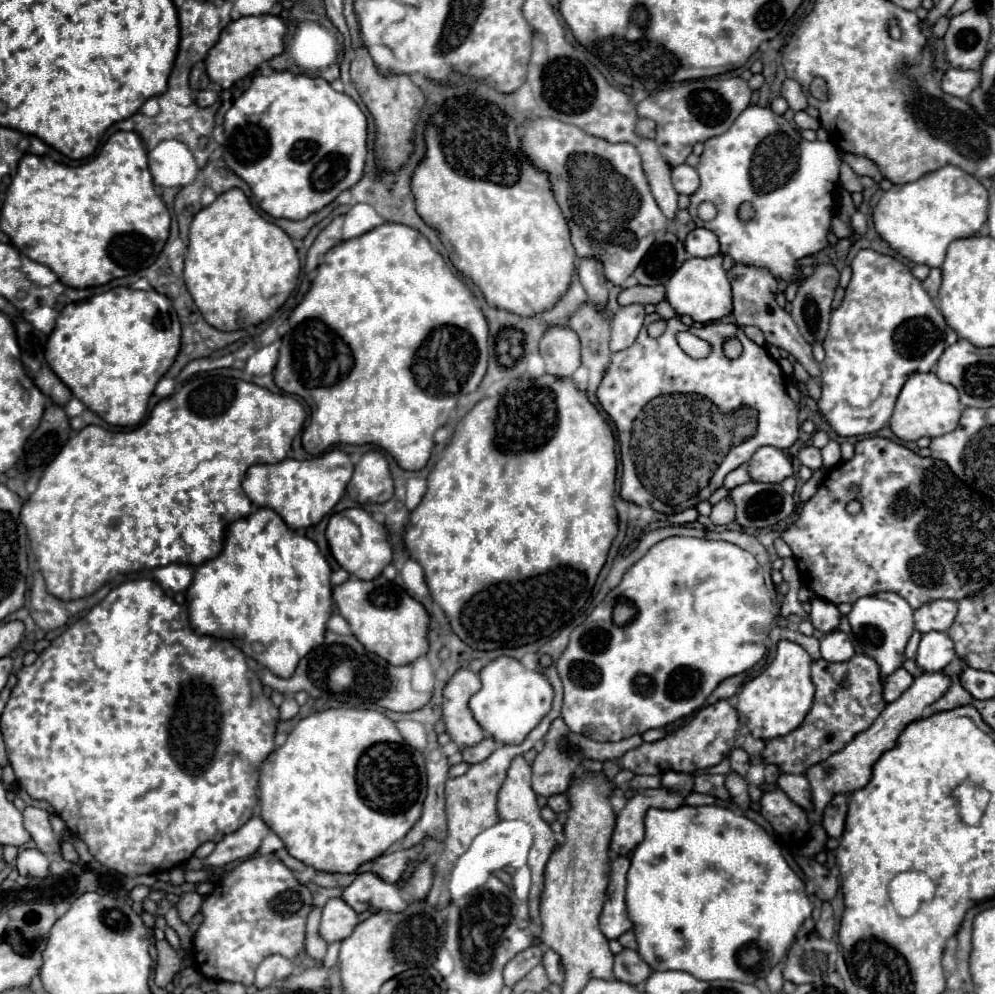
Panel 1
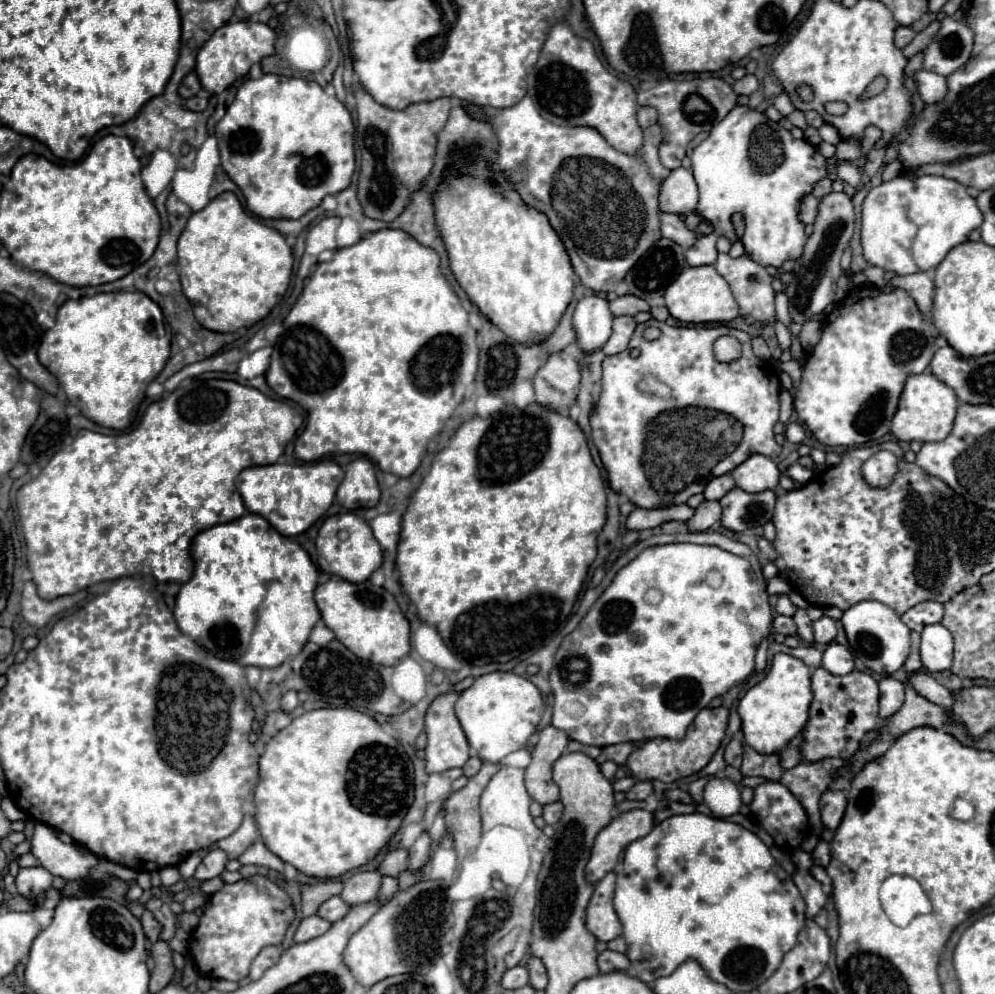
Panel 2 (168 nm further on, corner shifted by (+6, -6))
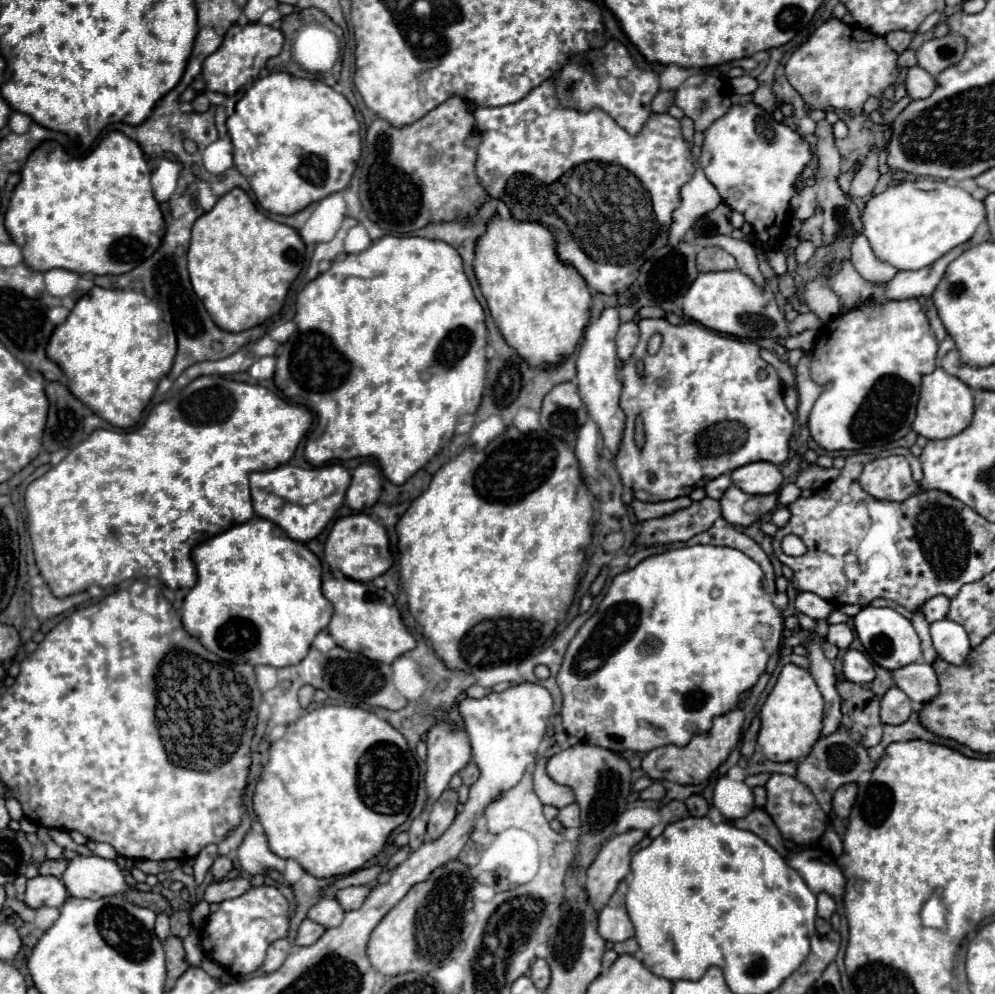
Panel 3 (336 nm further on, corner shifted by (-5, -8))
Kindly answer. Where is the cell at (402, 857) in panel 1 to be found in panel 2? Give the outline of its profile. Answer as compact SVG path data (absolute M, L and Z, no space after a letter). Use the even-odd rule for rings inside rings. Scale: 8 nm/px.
M365 870L365 872L355 872L343 886L341 898L355 906L355 904L365 904L377 898L377 892L381 888L381 878L383 874L379 870Z

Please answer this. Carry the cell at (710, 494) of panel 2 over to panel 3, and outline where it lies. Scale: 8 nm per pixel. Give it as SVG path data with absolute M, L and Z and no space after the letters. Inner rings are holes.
M724 474L724 476L718 476L716 480L706 482L704 490L706 490L706 496L718 500L718 498L722 498L722 494L726 492L726 488L730 488L730 486L732 486L732 480L730 480L728 474Z

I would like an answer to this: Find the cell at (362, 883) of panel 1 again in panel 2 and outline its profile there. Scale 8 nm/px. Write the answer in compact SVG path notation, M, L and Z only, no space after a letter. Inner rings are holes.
M333 896L329 898L325 904L321 904L319 908L319 916L329 920L329 922L337 922L341 918L345 918L345 914L351 910L351 906L345 906L345 902L341 902L341 896Z

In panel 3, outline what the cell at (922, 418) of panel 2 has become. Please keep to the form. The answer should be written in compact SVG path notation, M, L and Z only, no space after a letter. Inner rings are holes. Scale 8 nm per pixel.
M936 368L932 374L926 374L922 378L918 414L916 414L916 420L912 424L912 430L916 430L920 436L924 436L928 440L950 438L950 436L960 434L972 422L972 414L974 414L972 388L968 388L956 376L946 374L942 368Z

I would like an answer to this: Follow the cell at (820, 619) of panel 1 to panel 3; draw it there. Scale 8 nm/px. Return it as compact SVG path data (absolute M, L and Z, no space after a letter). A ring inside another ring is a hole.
M832 624L830 630L828 630L828 636L826 640L834 646L838 646L840 650L848 650L850 642L852 642L852 630L846 626L846 624Z

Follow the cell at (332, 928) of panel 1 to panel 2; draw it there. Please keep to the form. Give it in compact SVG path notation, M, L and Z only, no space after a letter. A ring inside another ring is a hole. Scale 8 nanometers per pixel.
M309 916L309 918L303 918L299 928L297 928L297 934L295 934L295 942L309 942L321 934L325 934L325 930L329 930L329 926L333 926L329 920L321 918L321 916Z

